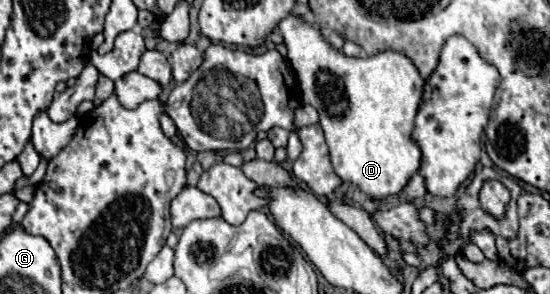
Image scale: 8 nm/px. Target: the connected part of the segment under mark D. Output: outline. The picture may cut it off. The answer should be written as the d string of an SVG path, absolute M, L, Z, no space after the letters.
M285 16L277 24L277 32L283 36L287 46L287 58L295 70L303 102L311 104L319 112L335 174L343 182L349 182L365 192L375 204L381 204L389 196L399 196L421 166L421 150L413 142L411 132L425 82L419 76L415 64L399 52L381 52L369 58L347 58L343 52L327 44L319 30L303 24L297 16Z

